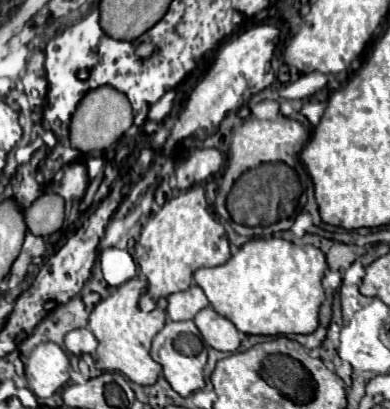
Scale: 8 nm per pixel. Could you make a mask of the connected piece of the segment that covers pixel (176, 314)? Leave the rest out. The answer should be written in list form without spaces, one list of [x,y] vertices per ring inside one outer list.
[[[191,286],[189,290],[175,292],[167,300],[169,300],[167,316],[171,320],[191,320],[191,318],[195,318],[195,314],[199,310],[209,306],[209,300],[199,286]]]

